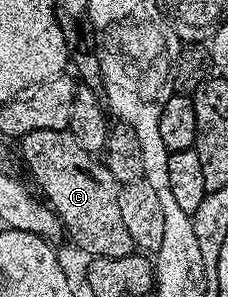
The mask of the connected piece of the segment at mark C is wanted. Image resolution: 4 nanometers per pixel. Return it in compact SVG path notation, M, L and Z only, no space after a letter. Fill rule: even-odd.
M69 128L30 131L25 137L19 138L18 153L23 164L24 161L28 164L28 169L36 180L35 188L42 194L43 200L55 210L60 217L66 237L68 233L69 239L78 248L85 249L92 257L125 257L133 253L134 246L130 239L130 231L126 231L126 223L122 223L122 210L118 208L120 185L117 184L105 162L97 154L82 147Z

